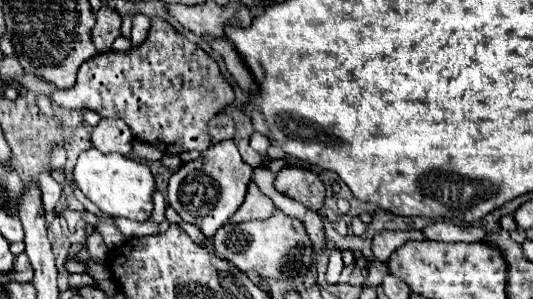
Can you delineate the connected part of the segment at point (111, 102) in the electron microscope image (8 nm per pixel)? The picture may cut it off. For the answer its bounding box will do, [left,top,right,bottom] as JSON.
[50,18,234,154]

